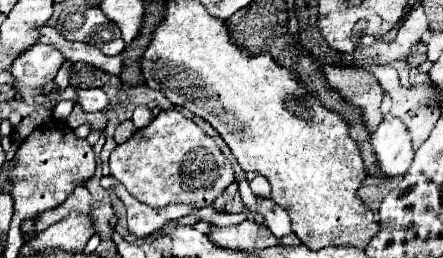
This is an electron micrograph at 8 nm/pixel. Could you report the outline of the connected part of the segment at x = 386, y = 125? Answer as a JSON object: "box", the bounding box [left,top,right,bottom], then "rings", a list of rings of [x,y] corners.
{"box":[371,117,415,177],"rings":[[[387,117],[379,129],[371,133],[371,145],[385,177],[403,175],[411,167],[415,151],[411,147],[409,129],[401,119]]]}

